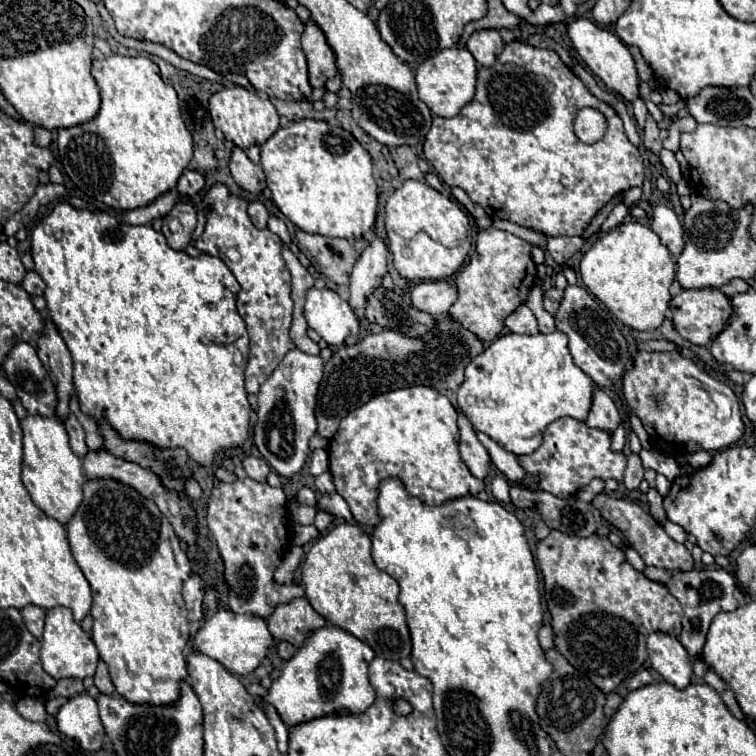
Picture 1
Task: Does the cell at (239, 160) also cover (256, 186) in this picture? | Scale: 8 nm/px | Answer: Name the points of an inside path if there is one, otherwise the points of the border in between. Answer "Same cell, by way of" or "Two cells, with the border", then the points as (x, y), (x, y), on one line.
Same cell, by way of (241, 172)

